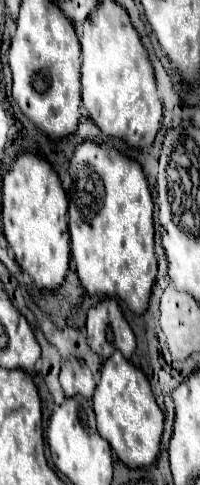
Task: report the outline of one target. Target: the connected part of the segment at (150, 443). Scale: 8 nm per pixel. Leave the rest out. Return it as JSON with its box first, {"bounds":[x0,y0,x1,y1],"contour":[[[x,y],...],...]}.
{"bounds":[93,352,163,468],"contour":[[[113,352],[113,356],[103,362],[101,378],[93,394],[93,410],[97,416],[99,434],[111,444],[111,448],[127,466],[147,468],[157,460],[163,432],[163,412],[153,398],[143,370],[133,366],[119,352]]]}

